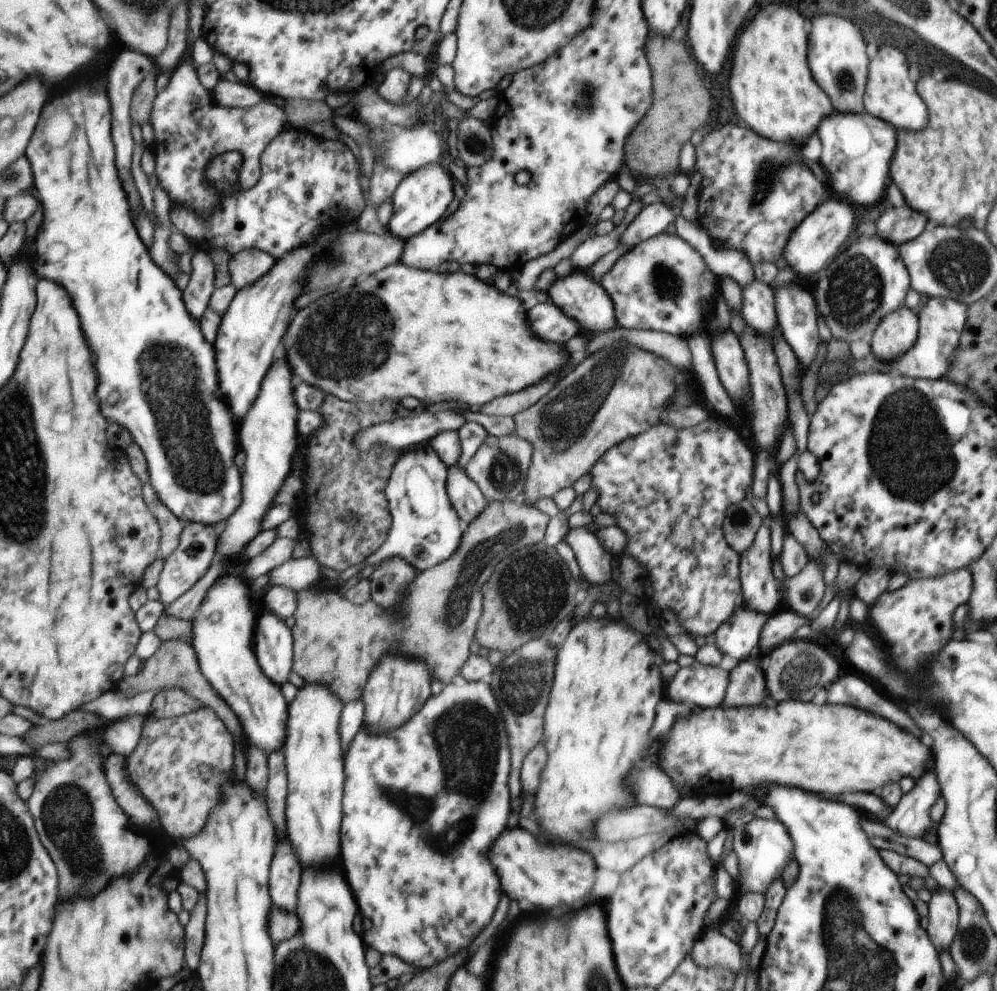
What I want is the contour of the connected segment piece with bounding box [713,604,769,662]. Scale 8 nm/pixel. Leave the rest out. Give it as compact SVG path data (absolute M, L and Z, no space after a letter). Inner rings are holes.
M747 607L738 608L717 630L713 633L714 643L722 655L727 655L735 660L749 657L751 648L759 640L761 626L767 622L769 614L757 612Z

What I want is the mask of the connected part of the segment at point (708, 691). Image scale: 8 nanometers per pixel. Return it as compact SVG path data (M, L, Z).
M695 660L686 667L680 667L672 678L667 686L667 696L671 700L693 700L695 706L707 708L717 706L719 700L723 700L728 672Z

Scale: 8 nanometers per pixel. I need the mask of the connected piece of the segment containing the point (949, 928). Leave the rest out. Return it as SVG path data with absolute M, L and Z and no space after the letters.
M938 887L926 902L926 927L934 947L948 950L958 930L958 903L952 891Z

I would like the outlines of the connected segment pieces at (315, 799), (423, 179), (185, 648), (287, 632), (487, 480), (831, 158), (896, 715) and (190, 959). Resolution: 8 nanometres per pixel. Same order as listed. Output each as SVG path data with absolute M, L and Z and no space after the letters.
M305 684L291 704L291 720L287 728L287 772L289 798L287 820L289 836L295 840L295 850L303 866L323 866L337 860L341 852L341 822L343 822L343 786L345 786L344 744L339 726L345 704L325 684Z
M437 163L426 164L416 171L406 174L395 187L392 194L392 215L386 226L386 231L405 241L421 234L427 227L445 212L447 204L453 200L453 182L445 168Z
M181 639L162 641L157 651L149 659L142 662L141 668L136 675L124 676L120 682L119 690L123 693L127 692L127 694L133 692L135 695L138 692L147 692L147 690L155 690L155 688L170 688L170 686L173 686L173 689L183 689L188 695L193 695L195 698L203 700L207 706L211 706L219 714L219 718L225 722L227 730L233 734L235 740L239 739L241 720L231 710L231 706L227 706L227 702L219 696L219 692L211 686L211 682L203 676L193 646Z
M273 612L261 614L255 632L255 652L259 652L263 672L271 680L277 680L277 684L289 680L293 668L293 634L283 618L273 616Z
M515 432L500 437L486 435L476 453L465 464L464 471L480 488L487 502L501 499L517 500L526 486L533 452L533 445Z
M833 110L819 123L816 134L821 140L818 162L827 170L829 180L833 174L831 188L843 196L843 200L851 200L851 204L859 206L871 206L884 196L885 178L890 172L890 160L896 147L896 132L892 124L867 112Z
M845 676L837 682L833 682L827 690L827 700L831 704L847 704L853 708L859 708L863 712L873 712L885 720L895 722L897 728L919 736L919 728L913 724L911 718L905 716L905 712L895 706L895 702L891 702L885 696L875 694L863 680L853 678L853 676Z
M201 894L193 916L186 927L187 964L189 968L197 970L201 962L201 952L205 944L205 920L207 920L207 896Z

